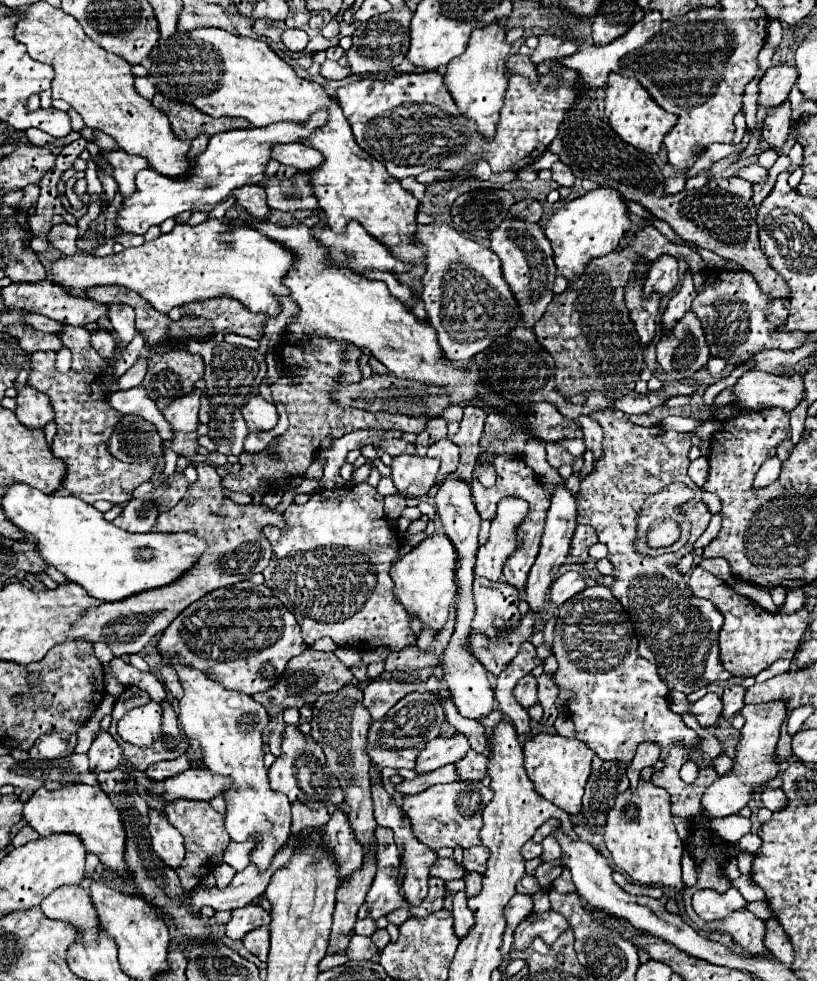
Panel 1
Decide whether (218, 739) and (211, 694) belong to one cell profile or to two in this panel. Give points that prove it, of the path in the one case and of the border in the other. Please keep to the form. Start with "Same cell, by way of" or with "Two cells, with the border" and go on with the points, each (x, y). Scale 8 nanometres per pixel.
Same cell, by way of (206, 715)

